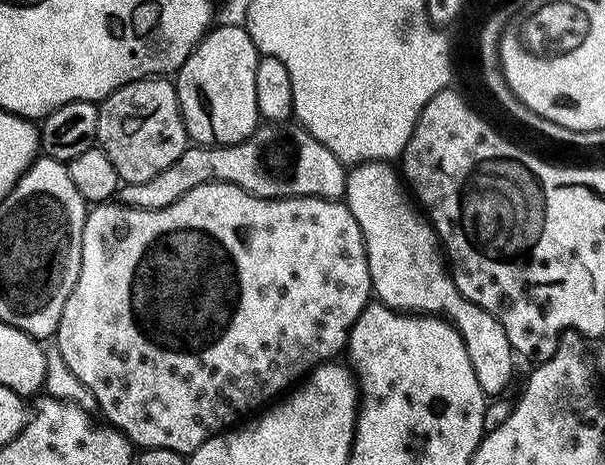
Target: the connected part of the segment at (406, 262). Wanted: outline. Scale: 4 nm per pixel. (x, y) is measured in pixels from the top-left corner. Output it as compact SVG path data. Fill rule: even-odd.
M388 161L356 164L347 173L345 203L357 218L366 246L372 293L388 308L440 315L457 328L465 342L478 385L489 398L499 395L513 378L515 351L508 332L479 304L469 302L452 280L438 236Z

